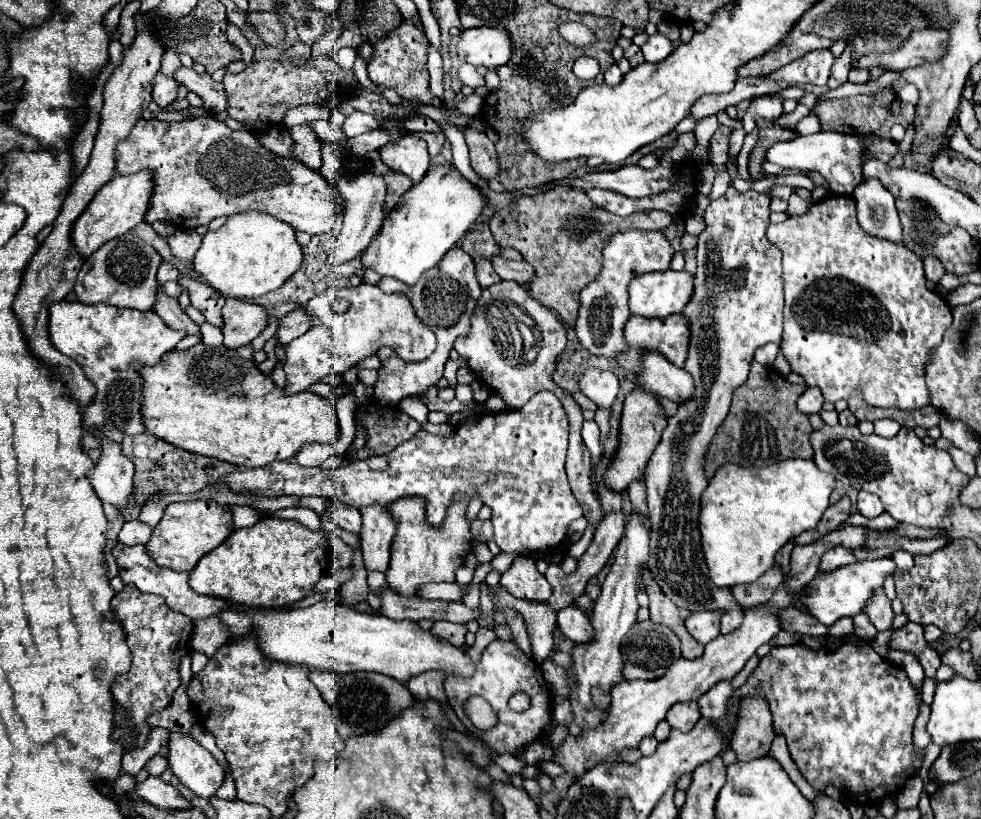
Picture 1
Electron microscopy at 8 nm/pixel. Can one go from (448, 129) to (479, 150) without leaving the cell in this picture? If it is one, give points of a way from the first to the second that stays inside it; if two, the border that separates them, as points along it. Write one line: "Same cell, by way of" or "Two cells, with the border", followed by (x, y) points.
Two cells, with the border (463, 132), (466, 145), (468, 145), (470, 150), (472, 169), (480, 177), (488, 180)

